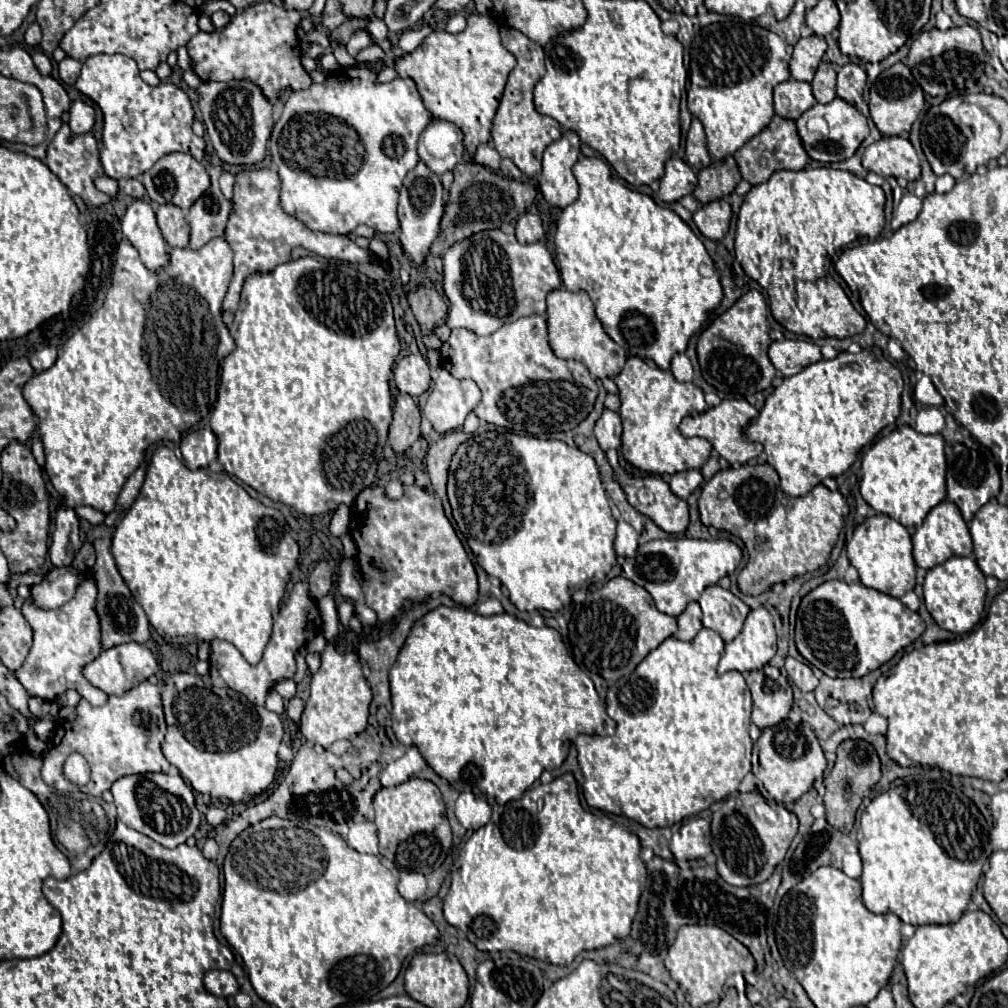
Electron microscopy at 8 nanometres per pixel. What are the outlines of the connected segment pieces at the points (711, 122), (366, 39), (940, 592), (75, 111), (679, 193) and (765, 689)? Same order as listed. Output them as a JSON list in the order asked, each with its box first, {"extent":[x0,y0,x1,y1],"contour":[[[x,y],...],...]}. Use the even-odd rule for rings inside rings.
[{"extent":[673,8,791,156],"contour":[[[705,8],[693,18],[681,14],[675,14],[673,18],[681,24],[677,38],[691,56],[687,108],[701,120],[711,156],[731,156],[775,116],[773,88],[791,78],[787,46],[771,30],[737,16],[709,14]]]},{"extent":[347,28,375,56],"contour":[[[361,28],[361,30],[355,30],[355,32],[353,32],[353,36],[351,36],[351,46],[347,46],[347,52],[349,52],[351,56],[357,56],[359,50],[363,50],[363,48],[367,48],[367,46],[371,46],[371,44],[375,44],[373,38],[371,38],[371,34],[369,34],[365,28]]]},{"extent":[923,556,985,634],"contour":[[[953,556],[947,562],[931,568],[923,582],[923,598],[929,614],[943,630],[949,630],[953,634],[965,634],[981,620],[985,608],[985,594],[985,576],[979,570],[975,558],[969,556]]]},{"extent":[69,100,95,134],"contour":[[[75,100],[71,104],[71,120],[69,120],[69,126],[75,134],[83,134],[83,132],[89,132],[93,128],[93,122],[95,122],[95,110],[91,104],[83,102],[83,100]]]},{"extent":[657,156,697,202],"contour":[[[673,156],[665,164],[665,174],[659,180],[659,194],[657,196],[663,202],[677,202],[683,196],[693,192],[695,180],[697,180],[697,176],[691,170],[691,166],[685,160]]]},{"extent":[747,666,793,728],"contour":[[[765,666],[747,674],[747,686],[753,696],[751,720],[757,728],[769,728],[789,716],[793,694],[787,678],[777,668]]]}]

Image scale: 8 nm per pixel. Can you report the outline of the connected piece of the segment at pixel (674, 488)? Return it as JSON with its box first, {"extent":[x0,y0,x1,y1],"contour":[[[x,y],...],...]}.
{"extent":[671,470,703,498],"contour":[[[687,470],[687,472],[677,472],[671,476],[671,492],[679,498],[687,498],[699,484],[703,482],[701,470]]]}

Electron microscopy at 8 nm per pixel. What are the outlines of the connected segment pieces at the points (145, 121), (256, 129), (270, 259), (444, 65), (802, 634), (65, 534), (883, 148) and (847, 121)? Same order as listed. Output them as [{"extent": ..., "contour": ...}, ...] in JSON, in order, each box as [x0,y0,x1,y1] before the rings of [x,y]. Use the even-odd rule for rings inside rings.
[{"extent":[75,54,205,180],"contour":[[[119,54],[89,56],[75,82],[77,90],[89,96],[103,110],[105,128],[101,144],[101,164],[109,178],[127,180],[147,172],[161,156],[189,152],[203,160],[205,142],[191,130],[195,112],[189,96],[175,84],[149,86],[141,80],[135,60]]]},{"extent":[199,80,273,164],"contour":[[[249,80],[203,82],[199,88],[199,108],[215,154],[229,164],[257,164],[265,158],[267,140],[273,128],[273,104],[263,90]]]},{"extent":[223,168,371,312],"contour":[[[259,168],[259,170],[243,170],[235,176],[235,190],[231,198],[231,214],[227,220],[225,228],[225,240],[233,250],[233,280],[229,284],[227,296],[223,300],[223,310],[225,312],[235,312],[239,304],[239,292],[247,276],[255,272],[271,272],[275,266],[289,262],[291,260],[291,250],[295,246],[303,246],[309,252],[315,252],[317,256],[323,258],[337,258],[353,264],[363,264],[371,262],[371,254],[363,248],[359,248],[353,240],[347,236],[335,236],[335,234],[325,234],[325,232],[313,232],[309,230],[303,222],[295,220],[293,216],[287,216],[281,206],[279,206],[279,176],[277,172],[269,168]]]},{"extent":[395,14,515,154],"contour":[[[471,14],[467,28],[459,34],[433,32],[423,44],[395,62],[399,76],[415,80],[425,108],[433,118],[441,118],[457,124],[463,130],[463,144],[469,154],[475,154],[477,146],[491,140],[491,124],[499,106],[509,72],[515,68],[515,56],[503,48],[499,28],[491,16]]]},{"extent":[795,580,925,678],"contour":[[[829,580],[811,590],[799,604],[797,626],[795,626],[795,644],[801,656],[817,666],[821,672],[833,678],[861,678],[885,662],[889,662],[899,650],[915,642],[925,632],[923,618],[909,610],[899,598],[883,594],[879,590],[867,588],[861,582],[847,584],[843,580]]]},{"extent":[48,506,79,566],"contour":[[[61,506],[55,516],[53,544],[49,548],[48,556],[51,556],[51,562],[55,566],[71,566],[73,552],[77,552],[79,548],[79,520],[71,508]]]},{"extent":[861,136,921,180],"contour":[[[883,136],[865,148],[861,158],[863,168],[879,176],[895,176],[905,180],[917,180],[921,174],[919,156],[911,142],[903,136]]]},{"extent":[797,98,869,162],"contour":[[[835,98],[829,104],[815,104],[813,108],[809,108],[807,112],[803,112],[803,116],[797,120],[797,128],[799,128],[799,136],[803,140],[803,146],[807,148],[807,154],[811,156],[811,160],[817,162],[841,162],[847,160],[855,154],[855,150],[859,148],[859,144],[869,136],[869,126],[867,126],[867,118],[849,102]],[[813,116],[821,116],[827,126],[829,126],[829,134],[817,134],[817,132],[809,132],[807,130],[807,120]]]}]

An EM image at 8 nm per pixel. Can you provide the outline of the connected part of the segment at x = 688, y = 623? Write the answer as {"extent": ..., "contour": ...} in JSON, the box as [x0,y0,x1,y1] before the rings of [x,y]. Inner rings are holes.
{"extent":[675,602,703,640],"contour":[[[691,602],[677,620],[679,620],[679,630],[677,630],[675,638],[679,638],[679,640],[693,640],[695,634],[703,628],[701,626],[701,608],[697,602]]]}

